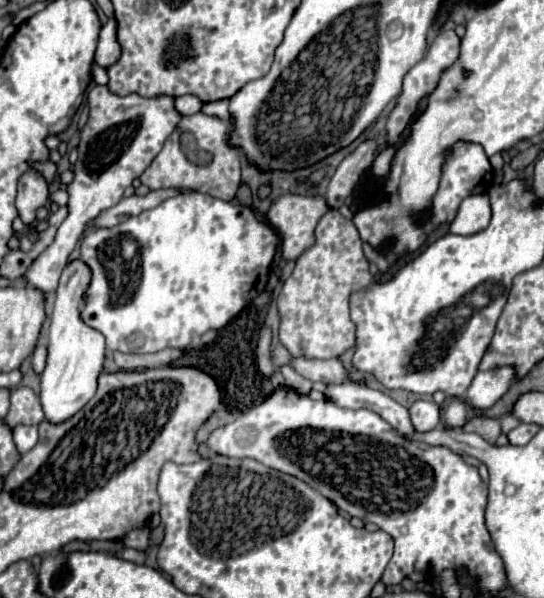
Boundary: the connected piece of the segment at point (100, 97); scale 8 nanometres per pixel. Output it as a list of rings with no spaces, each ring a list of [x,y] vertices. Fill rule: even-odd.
[[[94,86],[88,94],[90,118],[80,132],[78,160],[74,162],[74,180],[68,184],[68,216],[60,224],[54,242],[30,264],[24,278],[26,284],[40,290],[44,296],[56,290],[60,274],[68,264],[68,256],[78,244],[84,226],[96,218],[102,210],[108,210],[124,196],[124,190],[132,186],[156,154],[162,150],[166,138],[180,122],[180,114],[174,108],[174,98],[142,98],[138,94],[118,96],[106,86]]]

